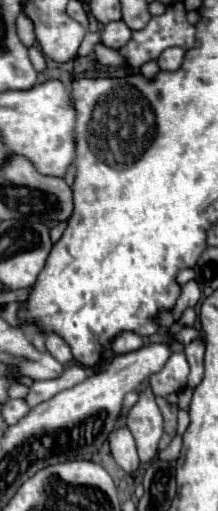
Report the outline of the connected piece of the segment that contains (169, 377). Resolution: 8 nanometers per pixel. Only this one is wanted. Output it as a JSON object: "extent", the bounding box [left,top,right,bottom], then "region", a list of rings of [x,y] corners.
{"extent":[150,351,188,397],"region":[[[174,351],[170,359],[166,361],[164,369],[150,375],[150,387],[154,395],[168,397],[170,393],[178,393],[186,387],[186,377],[188,377],[188,363],[182,351]]]}

